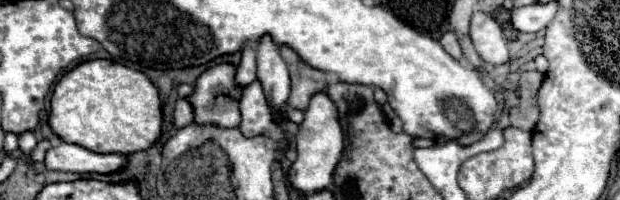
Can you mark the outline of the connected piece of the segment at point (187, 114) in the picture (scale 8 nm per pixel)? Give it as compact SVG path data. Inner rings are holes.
M179 98L177 106L175 106L175 114L173 114L173 124L175 124L175 128L183 128L191 122L193 122L193 108L189 106L189 102L185 98Z

